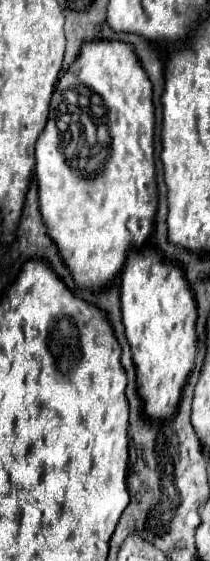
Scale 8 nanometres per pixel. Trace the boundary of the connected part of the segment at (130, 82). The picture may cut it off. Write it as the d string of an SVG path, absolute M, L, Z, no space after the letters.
M85 42L77 60L61 76L49 106L49 120L35 144L35 176L39 186L39 212L49 236L81 288L99 290L113 280L127 250L143 248L153 232L157 212L157 184L153 160L153 90L151 82L125 42Z

